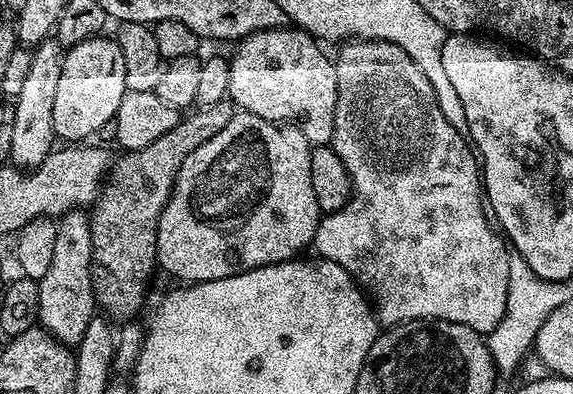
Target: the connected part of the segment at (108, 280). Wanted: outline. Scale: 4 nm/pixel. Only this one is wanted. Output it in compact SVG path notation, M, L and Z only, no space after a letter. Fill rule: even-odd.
M228 99L197 108L181 116L179 123L166 131L162 139L154 139L150 147L130 149L121 152L117 161L115 158L106 184L90 209L92 260L99 270L98 275L93 276L92 287L97 306L109 318L117 317L120 323L128 323L143 307L144 296L148 293L147 277L158 265L156 236L160 215L172 194L178 171L182 163L186 163L186 155L191 155L196 148L202 147L202 143L214 139L214 135L230 123L233 112L234 106Z

